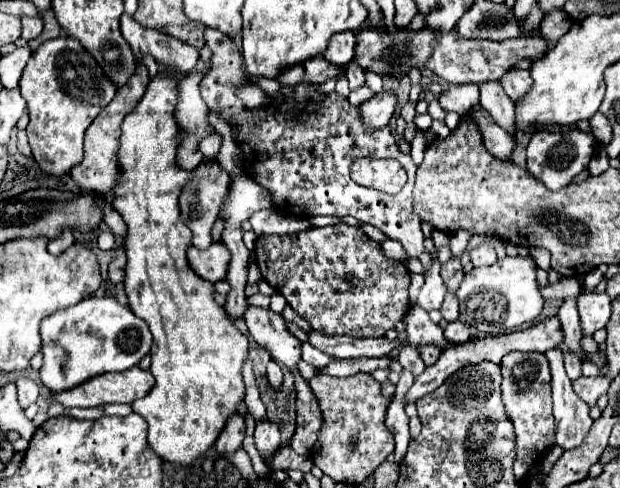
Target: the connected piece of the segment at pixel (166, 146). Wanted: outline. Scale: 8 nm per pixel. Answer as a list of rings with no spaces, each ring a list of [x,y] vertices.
[[[160,73],[148,85],[148,91],[136,105],[136,109],[122,123],[120,137],[120,167],[122,181],[114,187],[114,209],[122,215],[128,225],[126,233],[126,297],[130,309],[136,317],[144,319],[154,337],[152,343],[152,375],[156,385],[152,391],[132,403],[132,409],[142,415],[148,423],[148,445],[150,449],[168,463],[180,467],[190,467],[198,457],[202,457],[220,437],[228,419],[236,415],[238,405],[244,401],[244,381],[242,367],[248,359],[250,343],[244,333],[240,333],[228,319],[226,311],[214,303],[214,285],[198,277],[186,261],[186,247],[190,245],[190,229],[180,219],[180,193],[192,175],[192,171],[176,167],[178,149],[178,125],[174,121],[176,109],[176,79]]]

